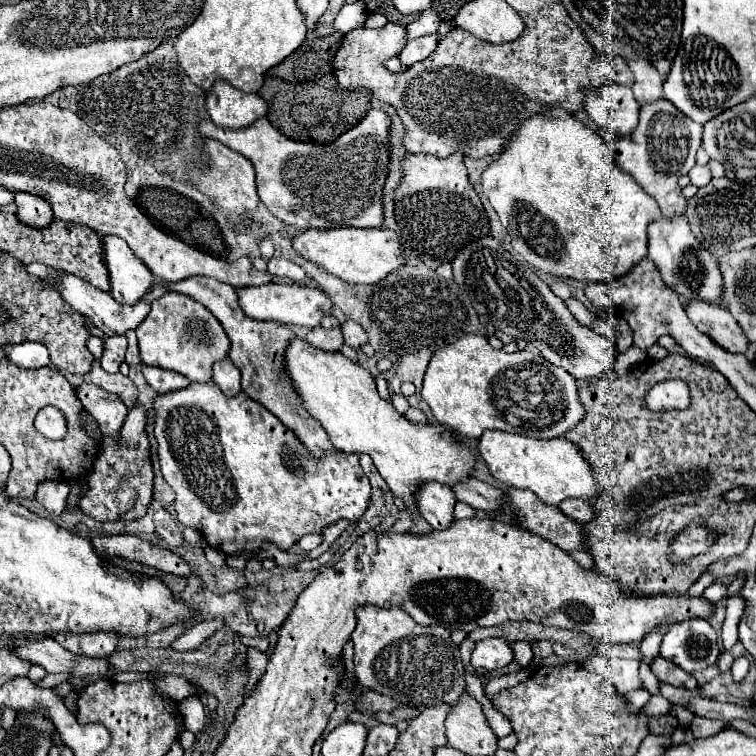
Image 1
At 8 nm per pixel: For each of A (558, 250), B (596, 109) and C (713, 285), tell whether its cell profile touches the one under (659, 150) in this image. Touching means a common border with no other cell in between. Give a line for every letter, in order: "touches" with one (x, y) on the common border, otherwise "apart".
A: touches (629, 172)
B: touches (619, 134)
C: touches (673, 217)

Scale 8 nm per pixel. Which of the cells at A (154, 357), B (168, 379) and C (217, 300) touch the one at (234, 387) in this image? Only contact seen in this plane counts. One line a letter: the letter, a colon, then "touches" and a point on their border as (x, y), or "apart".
A: touches (213, 365)
B: apart
C: touches (238, 369)

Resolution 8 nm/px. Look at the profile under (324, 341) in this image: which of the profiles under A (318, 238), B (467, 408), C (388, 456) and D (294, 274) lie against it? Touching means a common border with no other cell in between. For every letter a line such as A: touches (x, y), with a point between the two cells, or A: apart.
A: apart
B: apart
C: touches (319, 348)
D: apart

